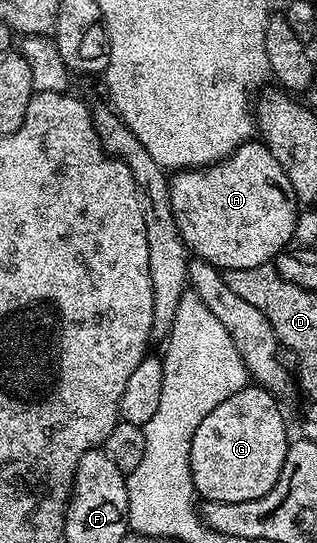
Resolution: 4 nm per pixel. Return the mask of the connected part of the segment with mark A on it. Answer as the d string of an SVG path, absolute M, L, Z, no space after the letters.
M255 138L245 141L218 164L172 175L167 190L188 253L220 270L272 263L293 238L300 213L281 162Z

